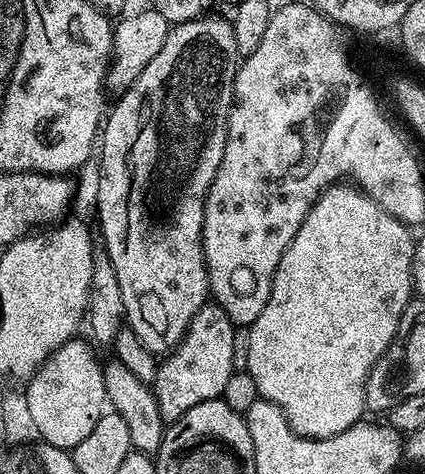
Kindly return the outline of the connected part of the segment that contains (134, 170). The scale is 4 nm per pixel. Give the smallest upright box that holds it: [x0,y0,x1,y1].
[98,16,240,356]

